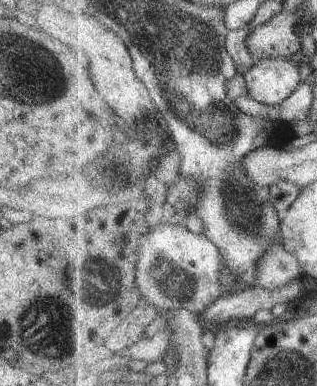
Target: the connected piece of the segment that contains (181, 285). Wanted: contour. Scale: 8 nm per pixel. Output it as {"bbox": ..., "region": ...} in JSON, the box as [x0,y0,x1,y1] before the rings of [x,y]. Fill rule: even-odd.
{"bbox":[135,222,224,312],"region":[[[161,222],[139,241],[135,281],[143,300],[158,308],[176,310],[183,306],[198,312],[223,296],[221,263],[224,263],[221,250],[207,234],[192,233],[184,224]]]}

